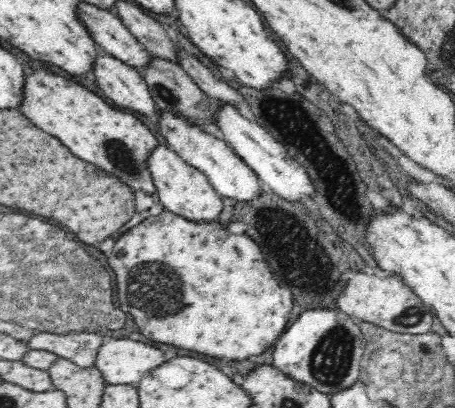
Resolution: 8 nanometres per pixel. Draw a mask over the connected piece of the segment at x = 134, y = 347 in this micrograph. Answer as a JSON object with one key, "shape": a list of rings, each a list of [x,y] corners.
{"shape":[[[109,337],[108,343],[102,344],[99,351],[95,366],[110,385],[134,385],[148,371],[166,361],[164,353],[156,349],[154,343],[148,345],[132,339]]]}

